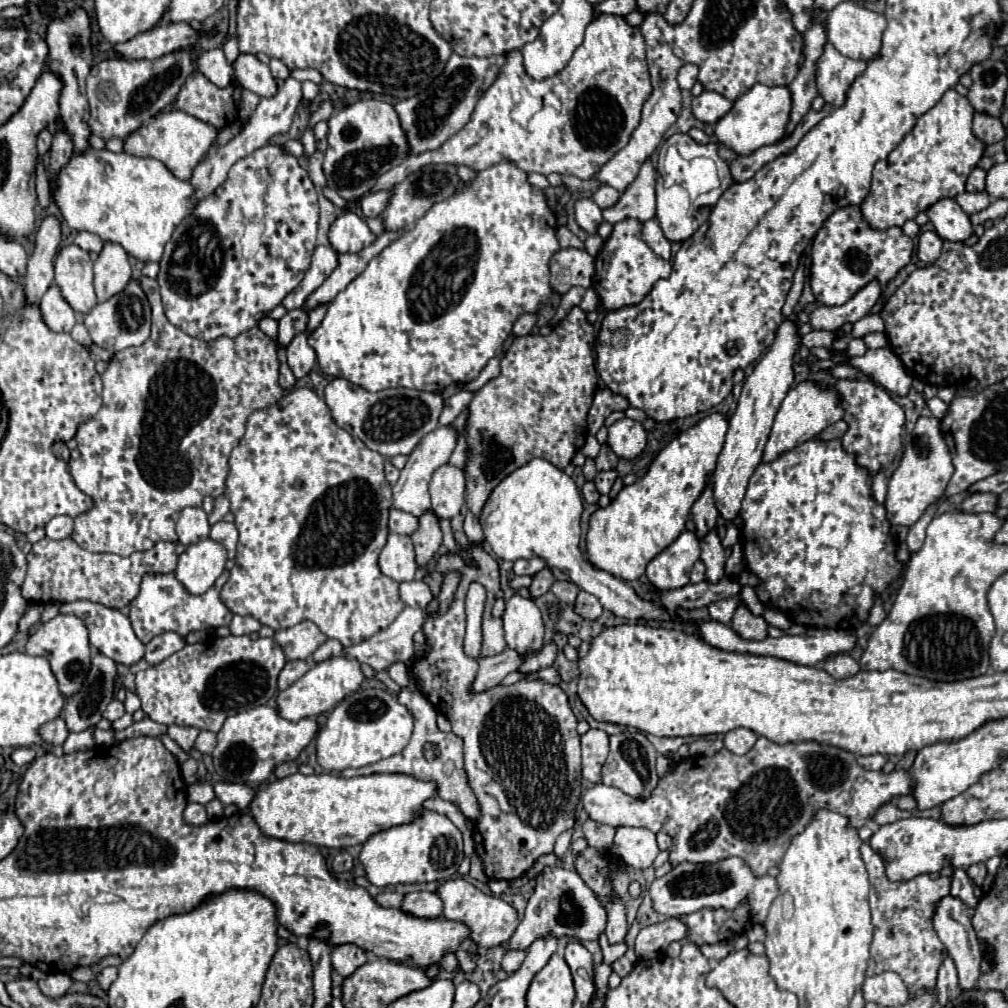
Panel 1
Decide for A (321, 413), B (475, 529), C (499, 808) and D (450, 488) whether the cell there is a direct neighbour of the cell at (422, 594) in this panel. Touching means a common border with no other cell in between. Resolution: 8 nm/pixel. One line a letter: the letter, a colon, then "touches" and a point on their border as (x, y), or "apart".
A: touches (400, 597)
B: apart
C: touches (429, 587)
D: apart

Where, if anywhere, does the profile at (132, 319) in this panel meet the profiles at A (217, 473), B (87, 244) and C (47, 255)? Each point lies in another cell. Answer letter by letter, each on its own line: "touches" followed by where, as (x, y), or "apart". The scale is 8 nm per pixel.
A: touches (150, 322)
B: apart
C: apart

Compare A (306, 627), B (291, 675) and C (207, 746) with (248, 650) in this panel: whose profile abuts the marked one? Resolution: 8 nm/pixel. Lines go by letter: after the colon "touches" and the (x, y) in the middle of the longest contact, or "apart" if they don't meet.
A: touches (281, 648)
B: touches (278, 675)
C: touches (209, 730)

